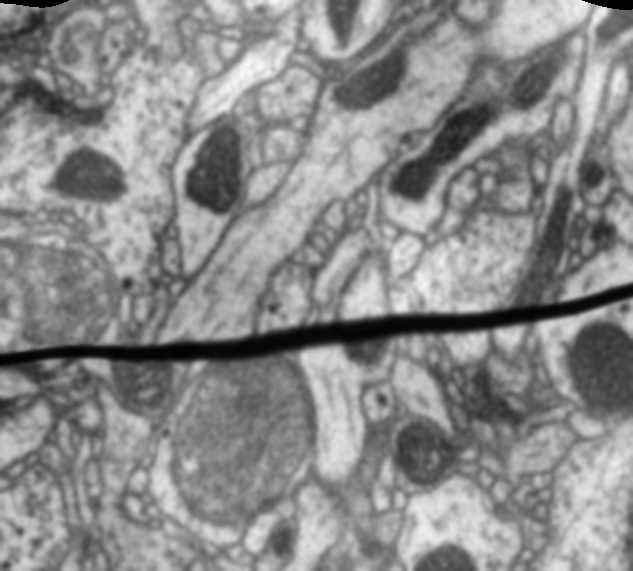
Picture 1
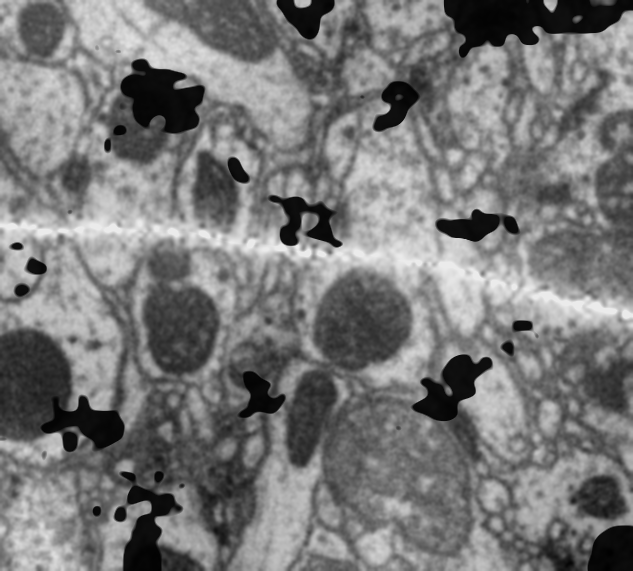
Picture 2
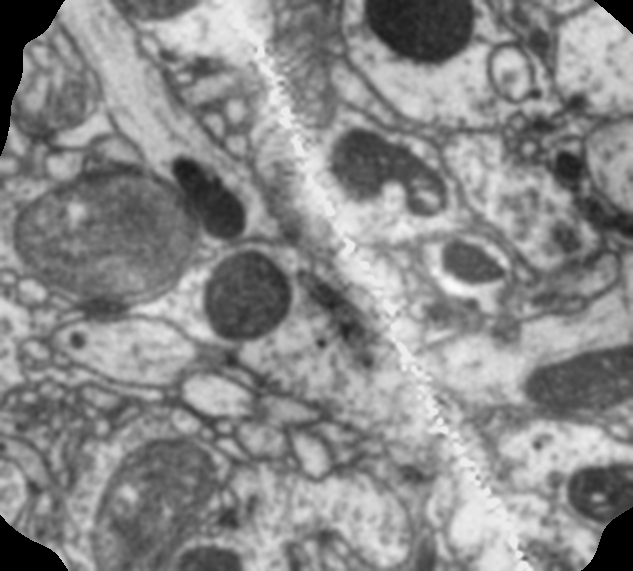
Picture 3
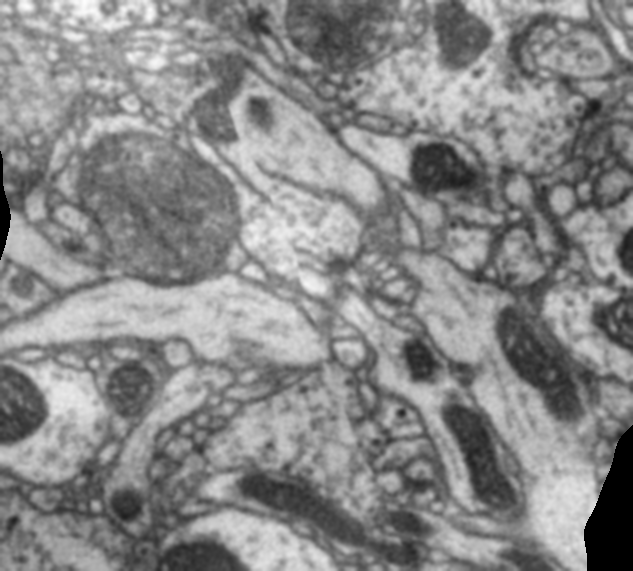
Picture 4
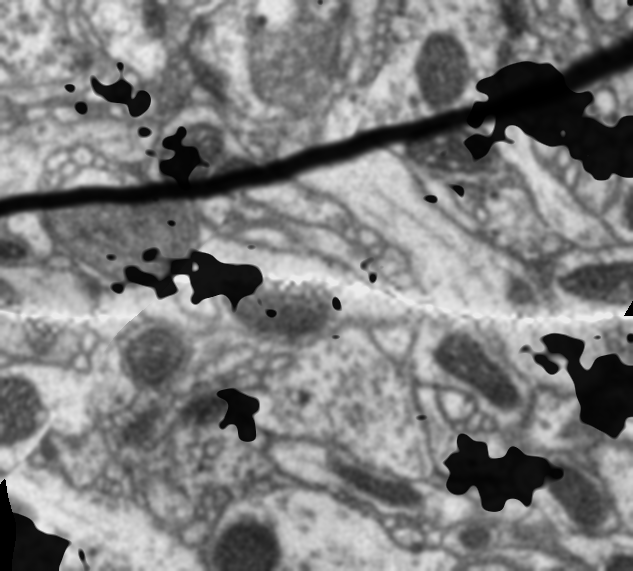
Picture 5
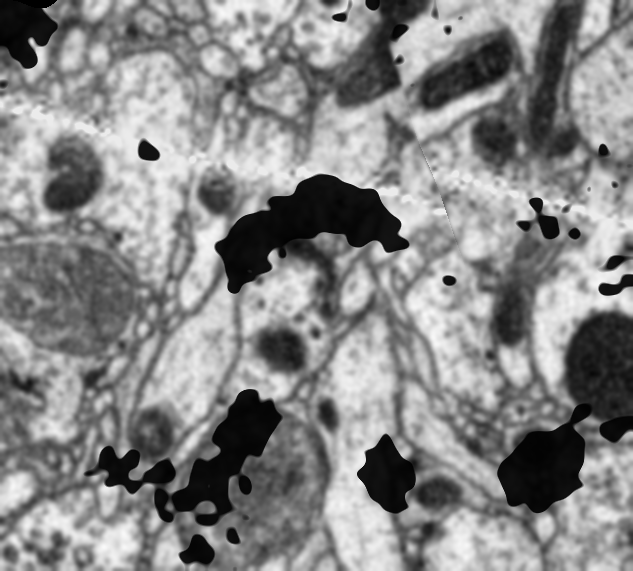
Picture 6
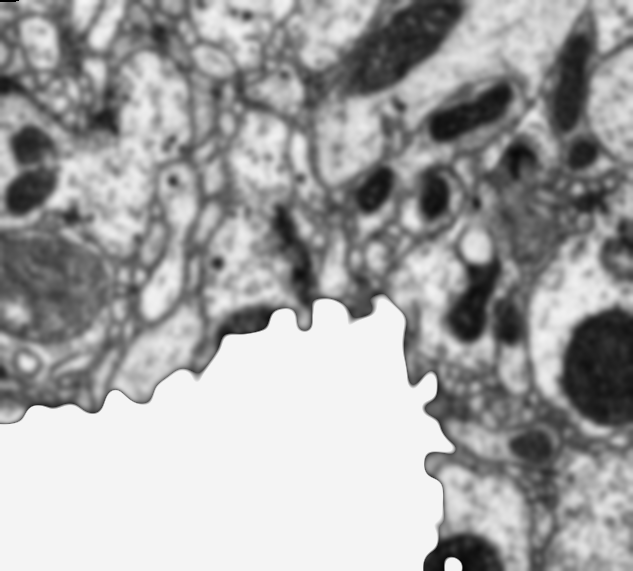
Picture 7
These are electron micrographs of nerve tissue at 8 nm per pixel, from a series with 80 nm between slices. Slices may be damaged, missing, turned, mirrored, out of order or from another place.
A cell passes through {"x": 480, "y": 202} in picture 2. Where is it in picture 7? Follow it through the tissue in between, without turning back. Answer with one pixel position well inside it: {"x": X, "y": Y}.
{"x": 151, "y": 251}

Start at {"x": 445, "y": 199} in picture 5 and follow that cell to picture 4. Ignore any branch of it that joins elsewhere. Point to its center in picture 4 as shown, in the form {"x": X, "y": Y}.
{"x": 430, "y": 214}

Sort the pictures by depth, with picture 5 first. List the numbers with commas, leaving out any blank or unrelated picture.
5, 1, 4, 6, 7, 3, 2

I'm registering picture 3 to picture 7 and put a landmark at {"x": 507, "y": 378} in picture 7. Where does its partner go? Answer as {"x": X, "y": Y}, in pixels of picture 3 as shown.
{"x": 349, "y": 84}

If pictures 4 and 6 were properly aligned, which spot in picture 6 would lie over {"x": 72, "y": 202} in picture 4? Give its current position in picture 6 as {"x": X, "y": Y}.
{"x": 259, "y": 569}

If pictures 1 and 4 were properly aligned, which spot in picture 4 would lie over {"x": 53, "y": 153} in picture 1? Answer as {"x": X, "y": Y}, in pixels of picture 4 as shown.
{"x": 481, "y": 18}

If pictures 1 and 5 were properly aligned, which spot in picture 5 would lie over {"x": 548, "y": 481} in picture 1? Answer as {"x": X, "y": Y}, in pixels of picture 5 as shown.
{"x": 133, "y": 489}

